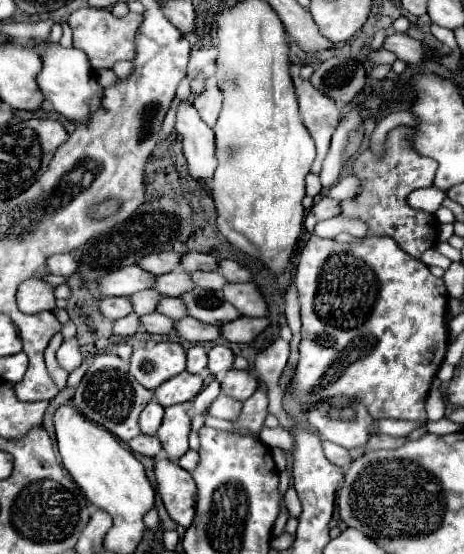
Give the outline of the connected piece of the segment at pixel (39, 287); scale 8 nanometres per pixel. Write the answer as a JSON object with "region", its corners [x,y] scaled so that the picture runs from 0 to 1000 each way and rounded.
{"region":[[[58,504],[37,522],[37,554],[50,565],[88,565],[119,554],[114,518],[93,504]]]}

